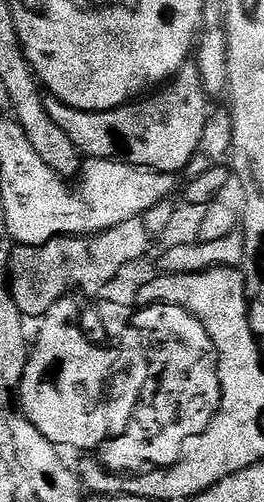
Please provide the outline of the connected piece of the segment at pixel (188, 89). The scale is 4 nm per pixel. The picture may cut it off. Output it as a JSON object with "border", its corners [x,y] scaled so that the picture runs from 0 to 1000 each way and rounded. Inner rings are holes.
{"border":[[[731,125],[689,129],[652,159],[576,189],[508,197],[447,217],[314,221],[197,189],[170,193],[178,229],[193,229],[197,241],[326,315],[477,321],[534,337],[659,349],[697,341],[723,309],[739,309],[739,293],[754,293],[769,245],[784,245],[799,223],[792,203],[799,193],[777,183],[758,141]]]}

